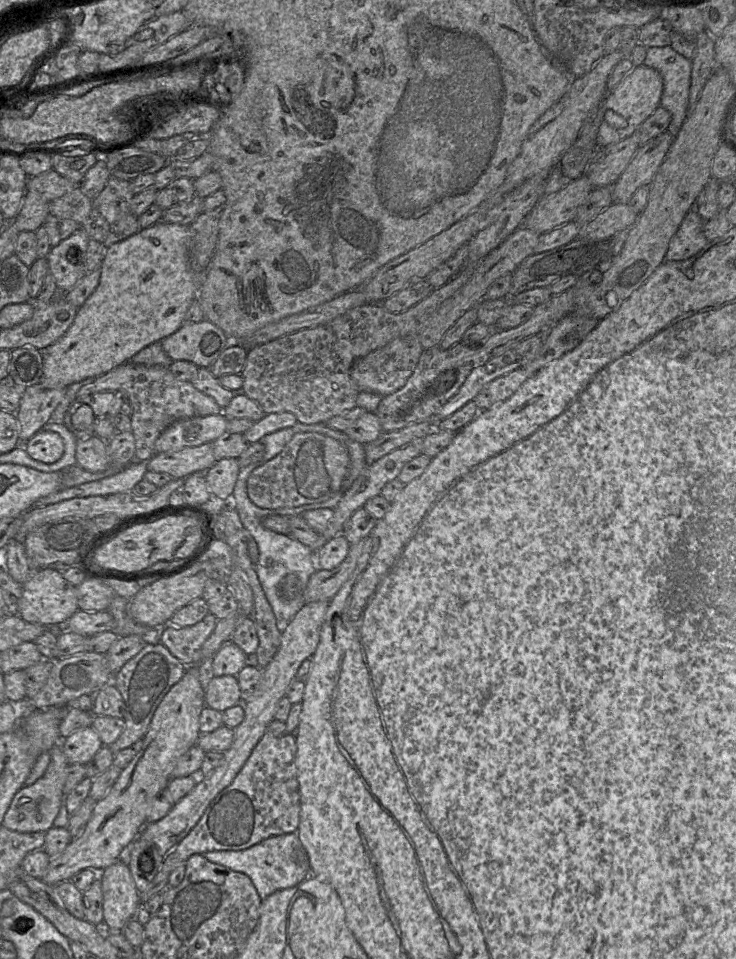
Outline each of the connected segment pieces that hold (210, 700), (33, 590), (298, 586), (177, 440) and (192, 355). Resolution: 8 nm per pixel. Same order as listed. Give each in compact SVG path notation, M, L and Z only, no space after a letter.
M214 676L204 690L205 705L224 712L241 703L240 687L236 676Z
M44 567L33 571L21 585L22 597L19 602L19 616L32 624L48 628L58 628L79 610L77 587L69 583L62 574L52 568Z
M297 422L292 427L283 428L262 437L259 442L264 445L263 457L259 461L240 469L230 500L231 505L239 514L243 526L249 531L257 543L259 549L259 560L255 565L255 570L266 598L275 615L277 627L281 633L286 629L297 612L306 604L304 591L311 575L317 570L316 552L291 536L266 529L262 525L262 520L268 516L302 516L304 511L315 510L318 508L334 509L341 498L335 497L324 503L305 504L298 507L277 509L260 508L250 500L247 494L246 483L249 475L255 468L278 455L291 438L299 432L325 433L325 424L301 424Z
M223 413L176 421L156 440L155 453L211 443L226 431L226 425L227 419Z
M204 319L197 323L183 322L177 331L161 341L161 346L173 361L185 360L192 362L198 368L208 368L230 344L230 341L231 339L228 339L220 328Z

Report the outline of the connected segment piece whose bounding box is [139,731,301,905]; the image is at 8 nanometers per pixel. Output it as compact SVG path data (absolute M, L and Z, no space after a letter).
M266 731L232 783L209 804L198 823L170 852L149 889L140 894L141 905L169 887L170 873L194 854L245 850L277 835L295 833L300 822L300 791L295 758L296 739L291 734L275 737Z

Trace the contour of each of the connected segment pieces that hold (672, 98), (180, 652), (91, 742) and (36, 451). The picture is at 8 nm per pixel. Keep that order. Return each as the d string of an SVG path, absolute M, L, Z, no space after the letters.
M671 46L648 47L643 64L657 70L663 79L660 106L671 115L667 131L675 138L688 115L692 62L677 53Z
M208 613L200 622L188 627L163 627L160 642L184 665L197 666L199 652L209 638L218 619Z
M92 726L73 732L60 743L69 764L85 765L103 747L99 735Z
M42 429L26 442L25 450L34 460L51 464L63 456L64 442L59 434Z

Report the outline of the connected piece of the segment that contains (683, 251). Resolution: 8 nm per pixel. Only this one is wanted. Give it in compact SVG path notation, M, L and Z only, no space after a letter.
M693 206L672 237L665 261L687 260L700 251L708 241L703 233L704 222Z

